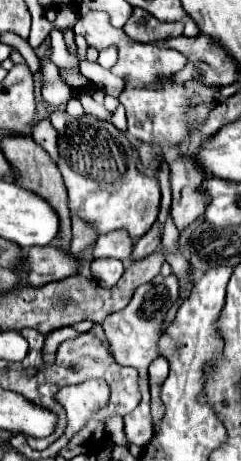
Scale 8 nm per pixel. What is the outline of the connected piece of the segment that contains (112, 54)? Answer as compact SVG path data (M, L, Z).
M105 48L105 50L101 50L99 52L99 64L103 66L103 68L111 68L113 64L115 64L115 60L117 60L117 48Z

